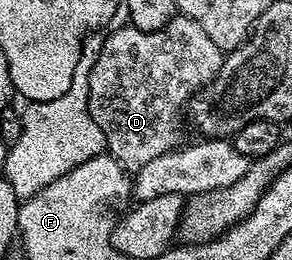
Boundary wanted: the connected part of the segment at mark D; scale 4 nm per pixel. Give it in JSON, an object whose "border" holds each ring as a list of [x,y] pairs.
{"border":[[[178,16],[172,18],[171,21],[161,30],[155,32],[143,32],[136,30],[132,24],[125,24],[122,30],[117,30],[105,43],[102,44],[101,50],[96,51],[97,59],[93,65],[93,71],[89,77],[89,104],[95,111],[96,117],[107,127],[107,150],[112,154],[126,171],[136,172],[141,170],[145,164],[150,163],[151,160],[157,156],[163,156],[174,149],[178,145],[177,137],[181,134],[181,109],[188,107],[192,103],[196,94],[204,90],[213,78],[219,72],[221,63],[223,61],[223,52],[215,44],[215,40],[211,40],[211,36],[204,31],[200,23],[196,22],[194,18],[186,18]]]}

